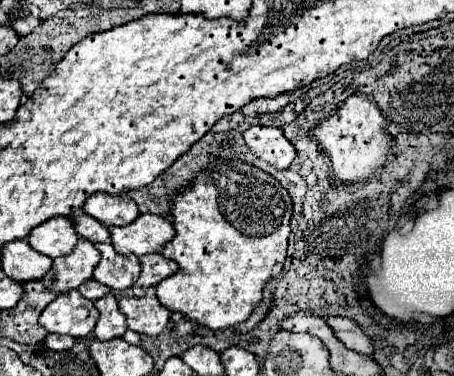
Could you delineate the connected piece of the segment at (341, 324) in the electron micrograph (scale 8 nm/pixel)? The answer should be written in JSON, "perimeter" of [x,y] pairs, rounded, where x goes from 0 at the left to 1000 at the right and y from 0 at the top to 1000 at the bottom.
{"perimeter":[[[722,846],[727,872],[740,883],[740,894],[780,936],[793,936],[802,947],[819,947],[824,936],[824,910],[811,899],[797,872],[767,846]]]}

